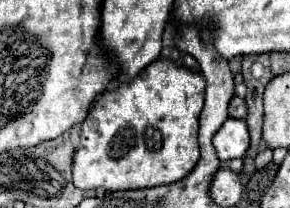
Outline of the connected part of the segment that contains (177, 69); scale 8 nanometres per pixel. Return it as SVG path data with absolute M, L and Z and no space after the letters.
M157 60L149 64L139 76L117 90L99 94L83 122L81 142L73 160L73 184L81 190L105 188L107 192L117 190L139 190L161 184L183 180L199 162L197 128L199 114L205 102L205 82L201 74L195 74L171 60Z

